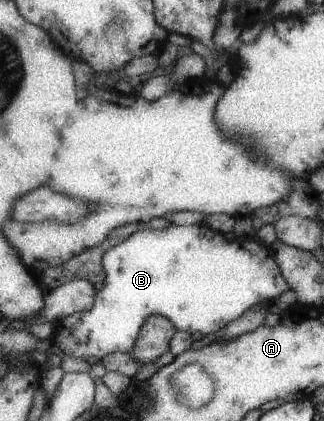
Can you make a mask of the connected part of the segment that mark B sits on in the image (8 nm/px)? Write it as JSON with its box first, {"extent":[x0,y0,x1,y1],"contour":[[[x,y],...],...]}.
{"extent":[51,221,290,360],"contour":[[[203,221],[187,225],[169,224],[161,231],[135,231],[125,241],[111,247],[101,261],[101,267],[105,271],[105,286],[94,293],[91,309],[80,317],[67,317],[53,323],[51,341],[63,355],[94,357],[100,360],[115,351],[130,352],[142,323],[151,314],[166,317],[176,330],[189,332],[190,335],[201,333],[203,337],[219,331],[230,321],[237,319],[246,309],[253,307],[253,304],[271,306],[286,289],[290,289],[275,259],[259,241],[244,237],[230,237],[225,240],[221,233],[205,227]]]}

